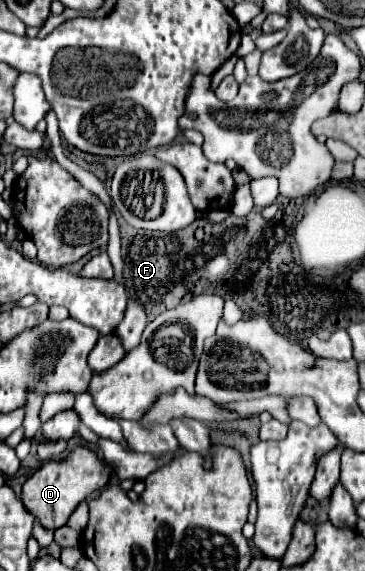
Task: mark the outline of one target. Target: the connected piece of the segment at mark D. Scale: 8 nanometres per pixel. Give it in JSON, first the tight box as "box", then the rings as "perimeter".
{"box":[21,446,109,530],"perimeter":[[[77,446],[67,460],[45,462],[37,472],[33,472],[21,488],[21,502],[43,528],[57,530],[67,524],[69,516],[79,506],[79,502],[83,502],[91,492],[107,486],[109,474],[109,464],[101,462],[97,454],[87,446]]]}

